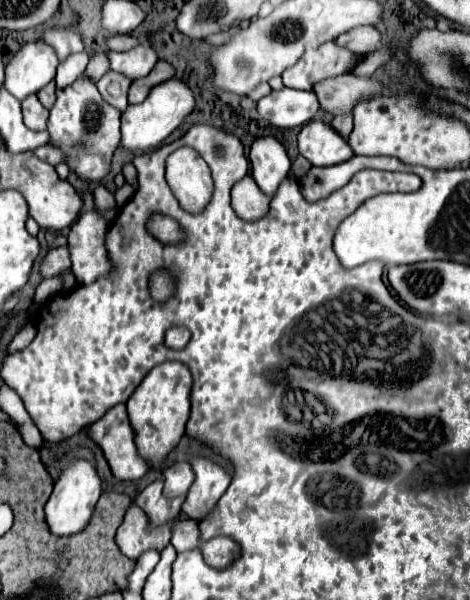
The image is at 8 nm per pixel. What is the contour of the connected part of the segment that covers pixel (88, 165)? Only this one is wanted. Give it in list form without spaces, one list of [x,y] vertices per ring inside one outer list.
[[[82,74],[76,82],[56,90],[56,102],[48,116],[48,132],[54,146],[66,152],[66,164],[86,180],[102,180],[110,172],[110,158],[120,142],[120,110],[106,104],[96,82]]]

